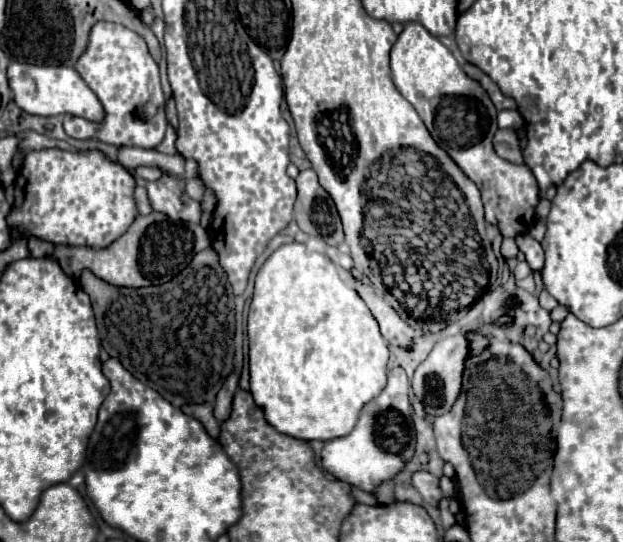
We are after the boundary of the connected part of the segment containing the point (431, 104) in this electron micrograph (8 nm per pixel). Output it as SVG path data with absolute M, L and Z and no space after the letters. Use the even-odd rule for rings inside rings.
M407 23L403 31L399 33L391 49L391 77L399 93L417 109L419 117L423 119L425 127L429 129L437 145L445 149L451 155L451 159L463 169L463 173L479 187L483 205L485 205L487 223L495 225L503 237L517 237L521 233L527 233L535 219L535 207L539 203L539 189L529 167L507 163L493 151L491 141L497 131L497 111L489 95L483 91L483 87L477 81L467 77L467 73L459 67L453 53L435 35L431 35L421 23Z

